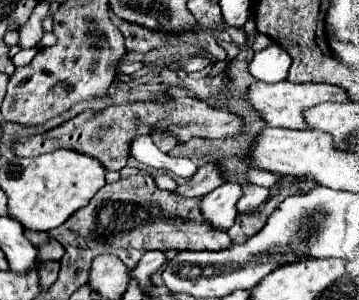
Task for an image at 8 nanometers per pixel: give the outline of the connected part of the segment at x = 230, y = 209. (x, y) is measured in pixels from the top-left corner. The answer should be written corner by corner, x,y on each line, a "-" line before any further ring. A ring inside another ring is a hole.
223,183
201,199
201,213
213,229
231,229
237,217
237,201
241,197
239,183

